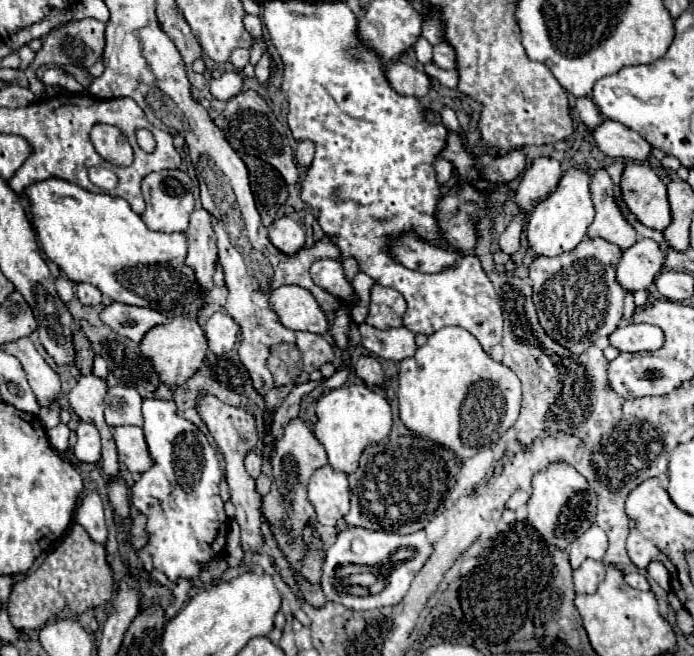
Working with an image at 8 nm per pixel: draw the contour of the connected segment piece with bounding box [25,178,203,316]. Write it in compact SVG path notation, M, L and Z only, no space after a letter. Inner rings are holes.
M61 178L35 182L25 188L25 196L43 252L69 280L99 286L111 300L147 306L173 316L185 316L203 306L193 270L183 266L187 254L185 234L153 232L131 210L127 200L93 194Z

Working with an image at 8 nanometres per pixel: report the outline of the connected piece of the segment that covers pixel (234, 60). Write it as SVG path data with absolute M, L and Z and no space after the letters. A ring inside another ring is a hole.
M237 48L237 50L233 50L229 62L233 64L233 68L235 68L237 72L243 70L243 66L249 62L249 50L245 50L245 48Z

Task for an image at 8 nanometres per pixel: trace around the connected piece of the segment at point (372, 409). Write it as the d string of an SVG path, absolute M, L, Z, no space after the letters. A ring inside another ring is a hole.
M365 384L341 386L321 394L315 402L317 422L313 424L313 434L329 456L329 466L335 472L351 474L357 470L361 452L371 444L381 442L391 432L391 406L389 402Z

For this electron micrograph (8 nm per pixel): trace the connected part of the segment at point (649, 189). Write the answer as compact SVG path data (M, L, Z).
M629 162L621 174L621 196L635 218L653 230L665 230L671 222L667 188L645 164Z

